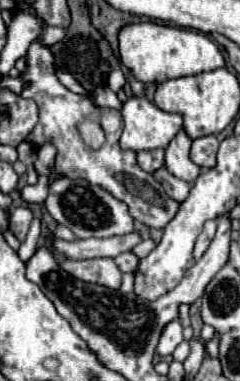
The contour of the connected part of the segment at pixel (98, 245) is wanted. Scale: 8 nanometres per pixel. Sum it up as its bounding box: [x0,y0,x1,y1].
[52,232,142,260]

